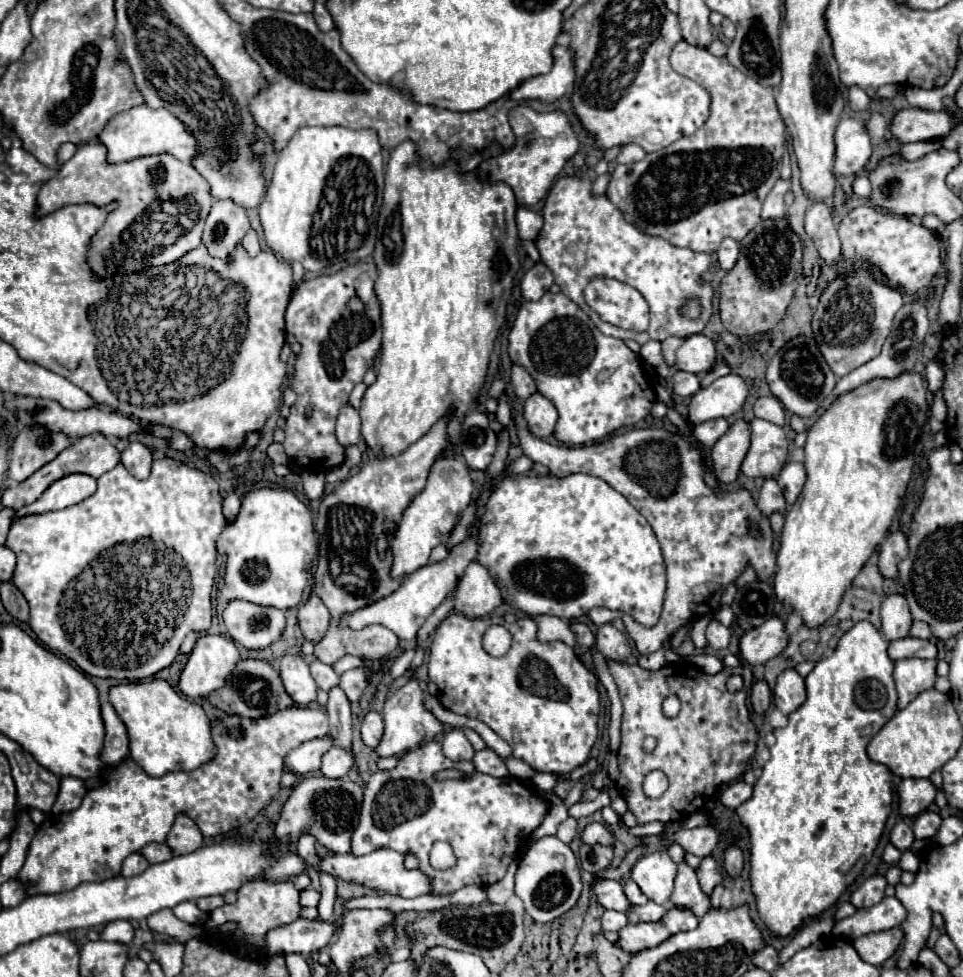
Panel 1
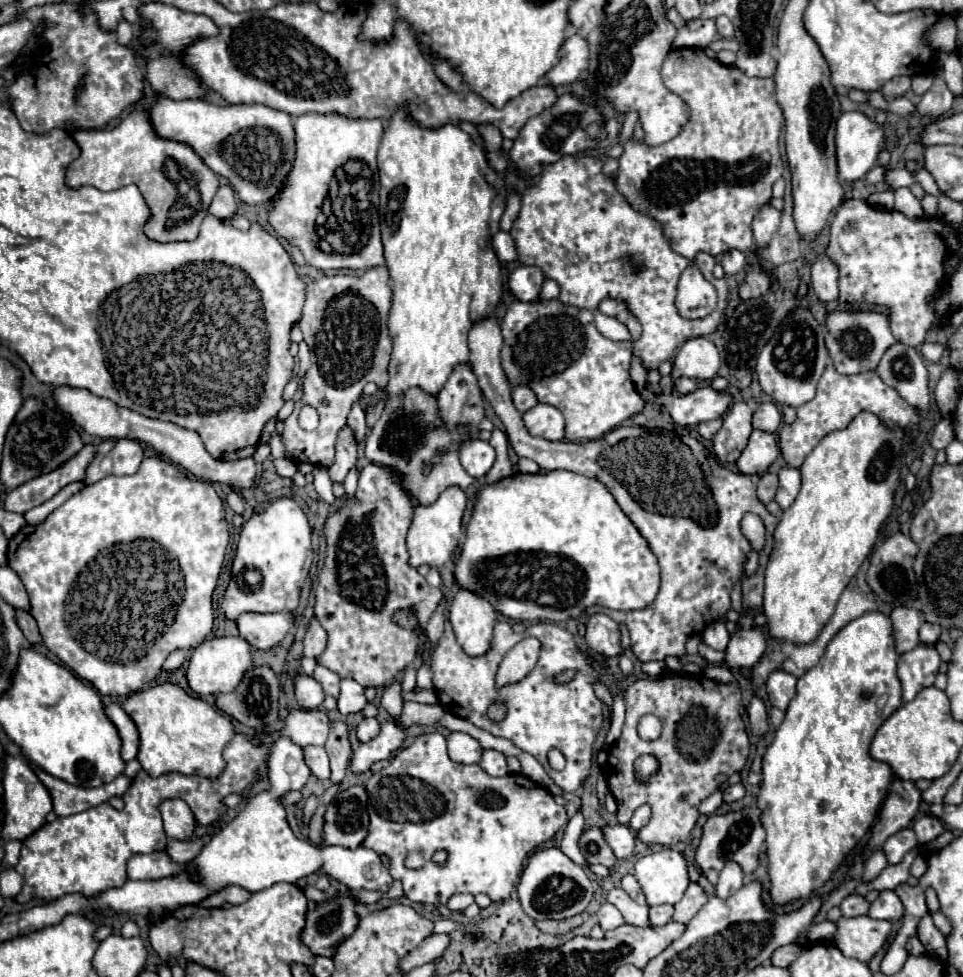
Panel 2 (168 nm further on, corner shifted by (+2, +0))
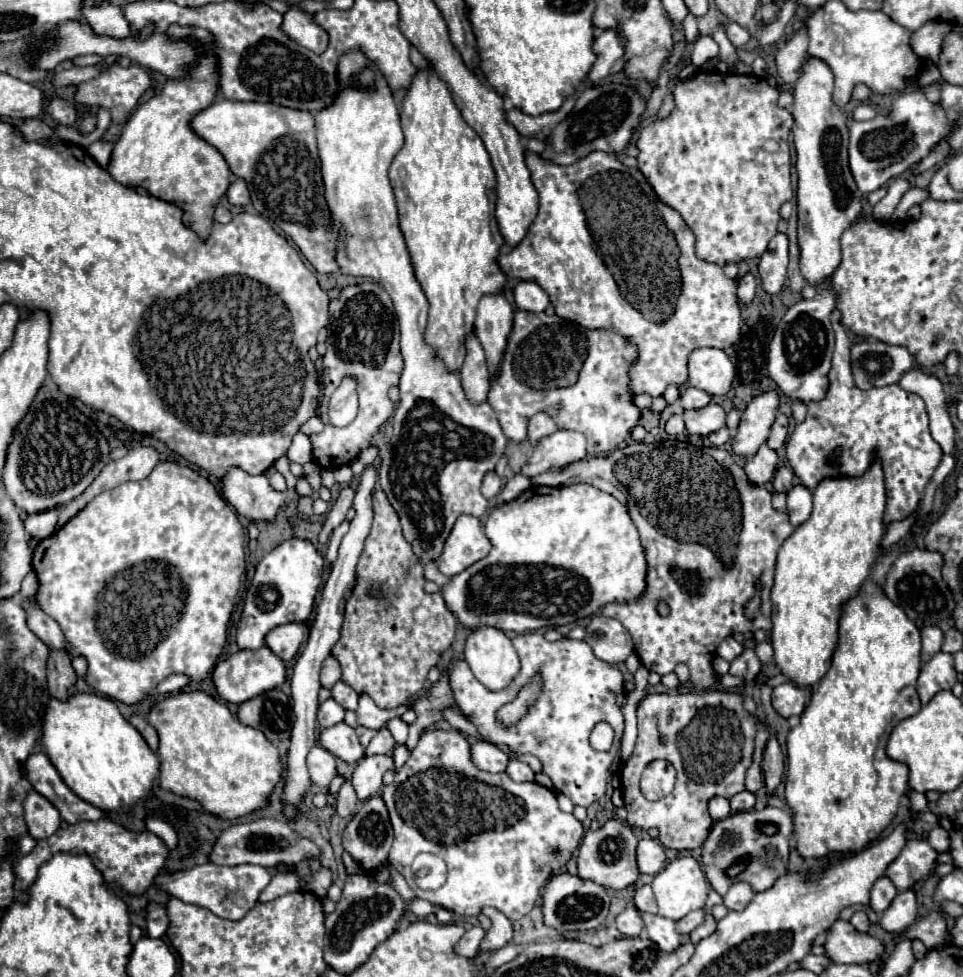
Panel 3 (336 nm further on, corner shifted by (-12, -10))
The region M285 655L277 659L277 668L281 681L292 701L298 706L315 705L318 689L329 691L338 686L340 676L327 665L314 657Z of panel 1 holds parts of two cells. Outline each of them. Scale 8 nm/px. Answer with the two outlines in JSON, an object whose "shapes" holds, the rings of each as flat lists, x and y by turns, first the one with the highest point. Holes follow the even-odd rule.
{"shapes":[[[285,655,277,659,277,668,281,681,292,701,298,706,315,705,318,685,311,677,307,657,301,655]],[[309,657,308,665,311,672,311,677,318,685,318,689,329,691,329,689,338,686,340,676,333,670,333,666,327,665,314,657]]]}

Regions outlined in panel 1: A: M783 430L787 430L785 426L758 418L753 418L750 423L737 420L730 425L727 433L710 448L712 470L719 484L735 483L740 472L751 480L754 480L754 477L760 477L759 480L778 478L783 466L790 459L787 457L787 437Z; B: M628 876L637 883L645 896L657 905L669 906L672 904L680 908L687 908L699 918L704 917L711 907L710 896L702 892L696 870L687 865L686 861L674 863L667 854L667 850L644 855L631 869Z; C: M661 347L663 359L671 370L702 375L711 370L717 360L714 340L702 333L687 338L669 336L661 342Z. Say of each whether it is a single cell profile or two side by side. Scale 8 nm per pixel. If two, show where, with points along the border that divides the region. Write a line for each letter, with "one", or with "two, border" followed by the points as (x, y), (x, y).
A: two, border (749, 423), (749, 446), (740, 464), (740, 471)
B: two, border (678, 863), (673, 880), (670, 903)
C: two, border (685, 338), (674, 353), (673, 369)

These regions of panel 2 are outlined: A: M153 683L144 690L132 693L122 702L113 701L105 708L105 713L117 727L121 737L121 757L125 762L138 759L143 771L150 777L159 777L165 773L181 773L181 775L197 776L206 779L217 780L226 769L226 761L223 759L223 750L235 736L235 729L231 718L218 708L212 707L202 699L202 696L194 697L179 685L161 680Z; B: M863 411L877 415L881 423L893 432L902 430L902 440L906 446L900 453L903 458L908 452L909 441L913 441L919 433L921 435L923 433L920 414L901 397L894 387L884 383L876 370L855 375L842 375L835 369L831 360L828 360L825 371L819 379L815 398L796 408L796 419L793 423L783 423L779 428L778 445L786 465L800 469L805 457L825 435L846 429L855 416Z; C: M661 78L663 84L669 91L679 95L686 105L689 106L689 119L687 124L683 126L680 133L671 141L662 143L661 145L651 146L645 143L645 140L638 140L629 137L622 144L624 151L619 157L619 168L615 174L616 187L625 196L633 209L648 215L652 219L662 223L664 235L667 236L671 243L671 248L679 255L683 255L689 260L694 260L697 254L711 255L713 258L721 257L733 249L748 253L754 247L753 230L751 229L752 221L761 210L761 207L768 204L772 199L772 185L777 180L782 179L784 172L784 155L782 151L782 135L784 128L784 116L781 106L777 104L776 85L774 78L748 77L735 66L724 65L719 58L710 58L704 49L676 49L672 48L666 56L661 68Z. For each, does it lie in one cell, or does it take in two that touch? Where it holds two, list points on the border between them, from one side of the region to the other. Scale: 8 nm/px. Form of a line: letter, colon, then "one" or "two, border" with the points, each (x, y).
A: two, border (121, 702), (122, 708), (138, 731), (139, 744), (136, 758)
B: one
C: one

